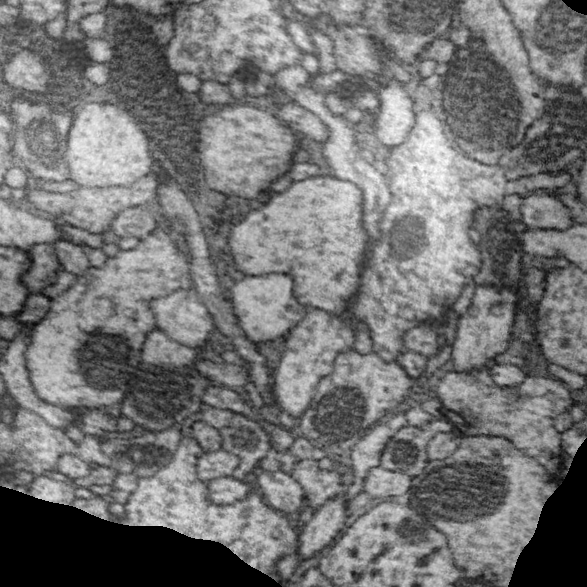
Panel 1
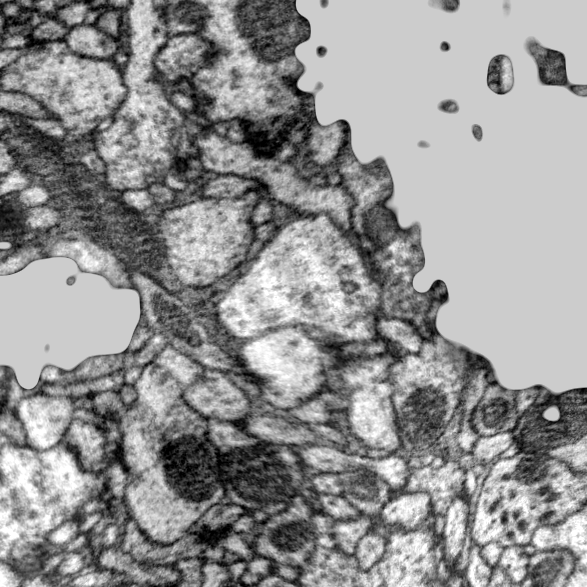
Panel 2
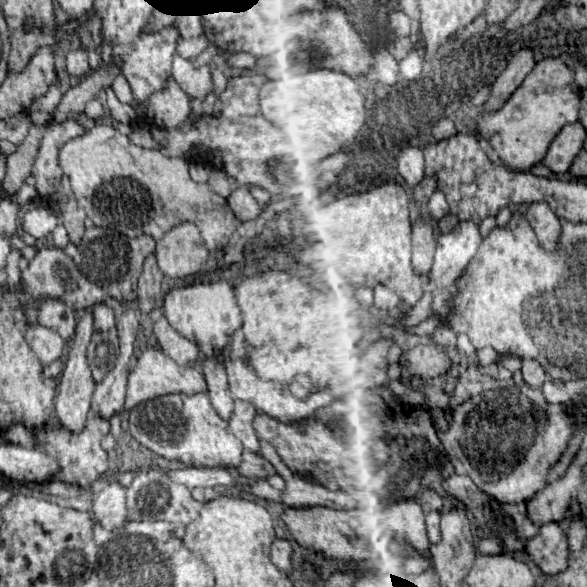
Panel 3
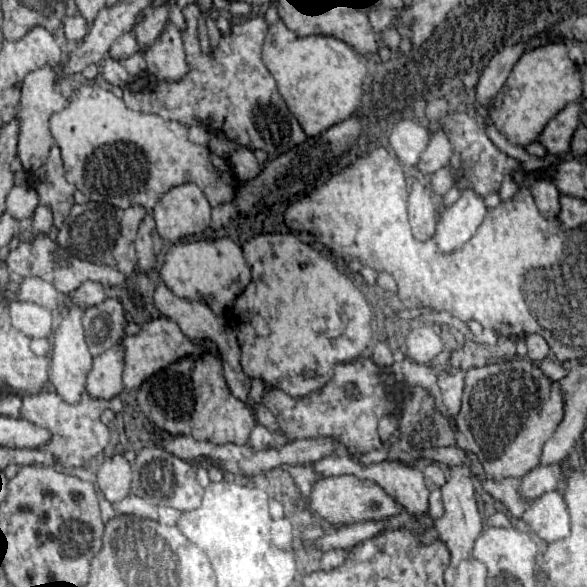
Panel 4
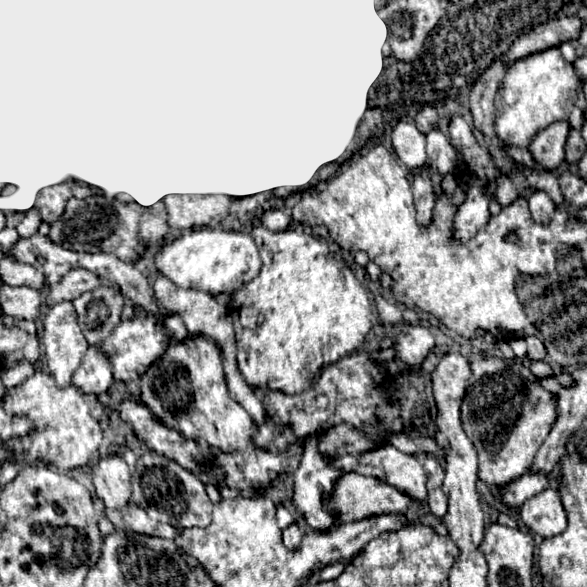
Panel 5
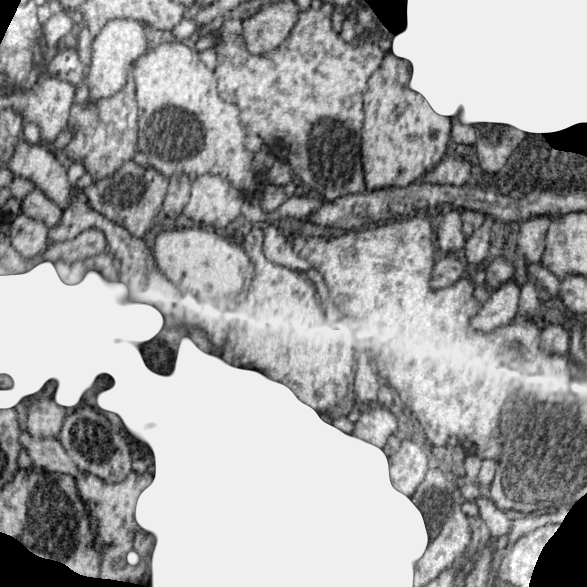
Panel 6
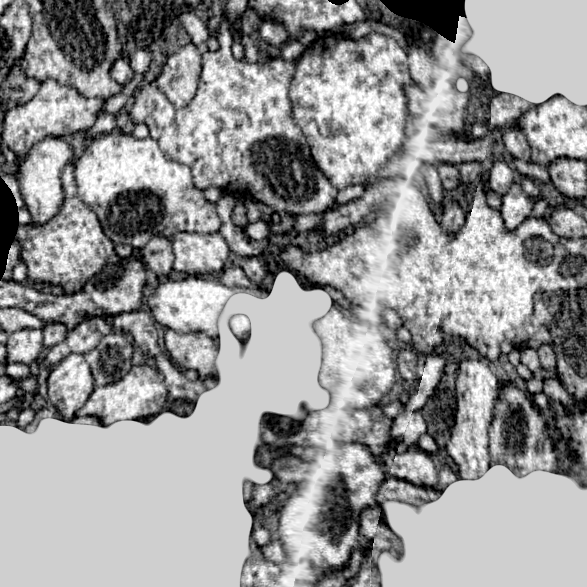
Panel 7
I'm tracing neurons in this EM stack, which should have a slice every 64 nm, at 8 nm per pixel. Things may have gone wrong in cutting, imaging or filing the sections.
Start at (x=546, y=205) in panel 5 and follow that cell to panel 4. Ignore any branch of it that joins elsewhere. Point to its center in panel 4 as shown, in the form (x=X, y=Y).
(x=547, y=198)

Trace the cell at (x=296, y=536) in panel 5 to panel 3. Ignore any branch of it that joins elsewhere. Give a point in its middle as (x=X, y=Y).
(x=281, y=552)

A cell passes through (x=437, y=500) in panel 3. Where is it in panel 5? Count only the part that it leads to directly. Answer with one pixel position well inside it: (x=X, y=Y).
(x=433, y=470)

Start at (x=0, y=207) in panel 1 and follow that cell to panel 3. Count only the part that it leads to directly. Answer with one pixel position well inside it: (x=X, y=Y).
(x=197, y=82)

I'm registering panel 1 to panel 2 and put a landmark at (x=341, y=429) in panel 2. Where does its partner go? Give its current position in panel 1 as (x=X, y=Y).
(x=261, y=383)

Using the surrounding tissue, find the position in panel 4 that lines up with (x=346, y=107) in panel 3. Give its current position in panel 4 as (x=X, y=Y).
(x=344, y=82)

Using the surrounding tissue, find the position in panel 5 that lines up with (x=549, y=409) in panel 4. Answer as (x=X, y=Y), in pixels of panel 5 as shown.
(x=548, y=407)

